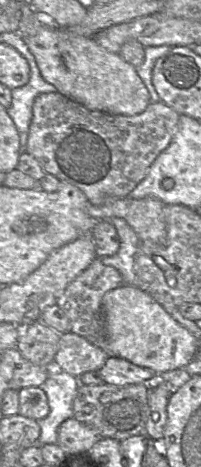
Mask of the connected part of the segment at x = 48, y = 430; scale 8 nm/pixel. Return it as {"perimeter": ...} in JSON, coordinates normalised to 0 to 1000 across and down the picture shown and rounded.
{"perimeter":[[[264,786],[229,816],[199,827],[224,839],[244,887],[189,899],[199,912],[194,953],[284,951],[303,908],[363,893],[363,859],[398,827],[388,807]]]}

